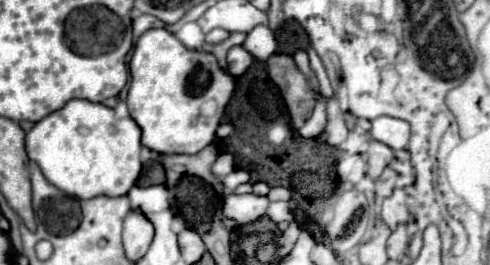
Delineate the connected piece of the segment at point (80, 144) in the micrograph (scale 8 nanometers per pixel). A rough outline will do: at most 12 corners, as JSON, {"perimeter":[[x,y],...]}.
{"perimeter":[[69,100],[35,122],[25,152],[79,200],[123,196],[141,130]]}

